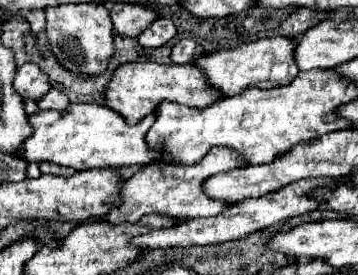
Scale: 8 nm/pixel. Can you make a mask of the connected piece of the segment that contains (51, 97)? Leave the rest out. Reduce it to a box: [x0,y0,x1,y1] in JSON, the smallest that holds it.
[37,89,69,111]

